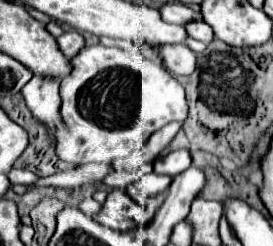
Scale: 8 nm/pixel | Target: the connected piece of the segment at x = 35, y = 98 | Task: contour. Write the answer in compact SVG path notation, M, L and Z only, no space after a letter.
M33 76L23 88L21 88L21 96L29 108L29 112L33 114L35 120L39 120L49 134L49 144L55 146L55 132L59 130L57 126L61 126L63 118L59 114L59 106L61 106L61 98L59 98L59 80L47 80L41 76Z

